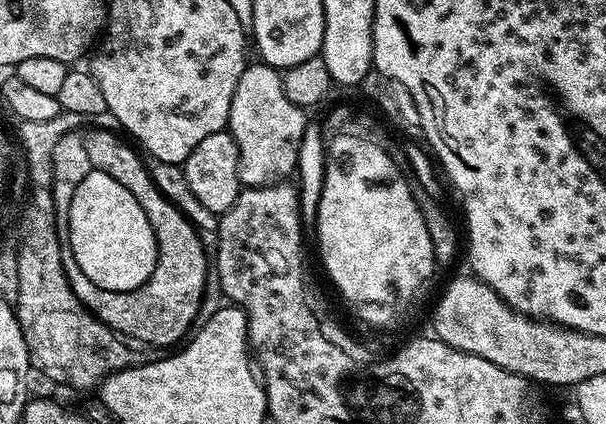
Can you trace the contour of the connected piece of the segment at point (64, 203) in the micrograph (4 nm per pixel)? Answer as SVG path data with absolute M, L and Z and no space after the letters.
M72 130L60 137L54 150L55 215L62 217L67 214L74 190L86 176L85 163L90 161L89 166L93 170L108 173L108 177L120 181L120 185L124 185L124 189L128 189L128 193L132 193L132 197L140 201L140 209L144 209L148 225L152 225L156 233L158 260L152 277L148 277L144 285L134 291L109 291L88 281L80 268L74 266L74 254L66 249L63 250L62 260L66 266L68 285L86 310L91 311L101 323L108 325L113 331L125 335L135 344L147 343L150 347L173 348L174 338L185 340L188 332L195 326L194 318L197 317L198 310L202 307L202 298L206 295L206 251L202 248L203 236L187 219L186 214L155 185L143 156L125 138L117 139L110 131L90 131L82 143L78 134L77 130Z

